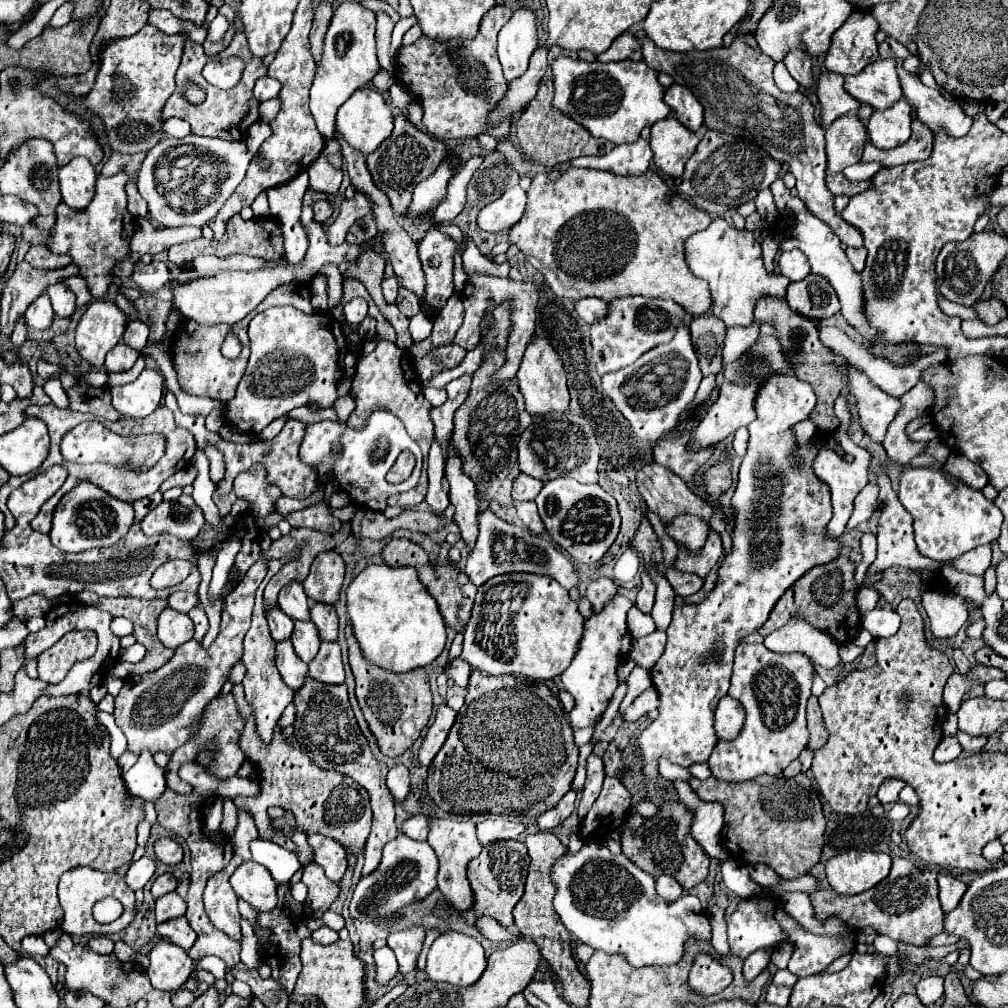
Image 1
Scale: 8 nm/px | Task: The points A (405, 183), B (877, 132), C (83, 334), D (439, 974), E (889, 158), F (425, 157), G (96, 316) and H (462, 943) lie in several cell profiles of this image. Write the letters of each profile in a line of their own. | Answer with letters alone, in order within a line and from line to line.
A F
B
C G
D H
E

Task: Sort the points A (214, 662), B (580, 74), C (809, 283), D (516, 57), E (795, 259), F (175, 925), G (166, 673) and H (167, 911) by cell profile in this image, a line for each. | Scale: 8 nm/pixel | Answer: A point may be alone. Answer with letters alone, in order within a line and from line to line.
A G
B
C
D
E
F
H

